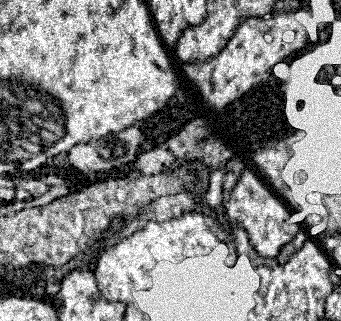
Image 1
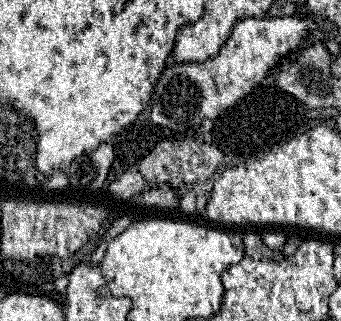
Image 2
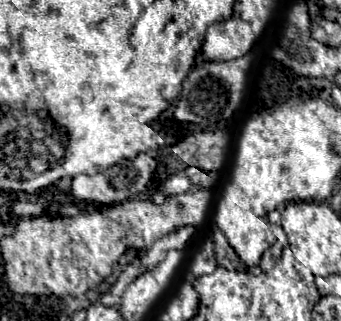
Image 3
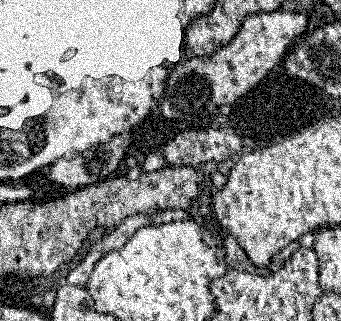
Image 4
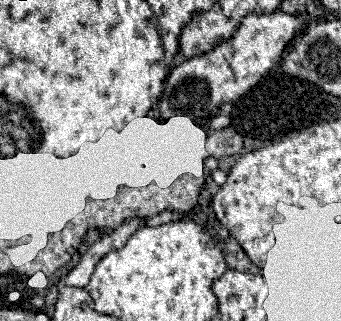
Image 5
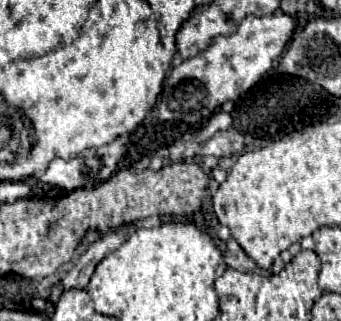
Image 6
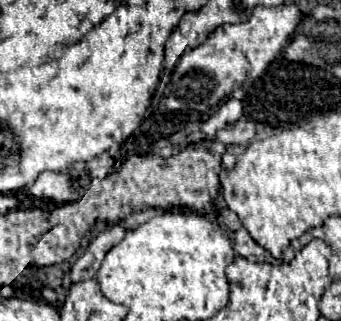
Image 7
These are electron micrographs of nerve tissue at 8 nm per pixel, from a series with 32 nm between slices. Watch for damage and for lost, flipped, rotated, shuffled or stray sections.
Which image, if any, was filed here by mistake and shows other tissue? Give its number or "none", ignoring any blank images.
none

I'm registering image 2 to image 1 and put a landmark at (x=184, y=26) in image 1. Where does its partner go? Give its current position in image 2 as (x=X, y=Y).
(x=183, y=25)

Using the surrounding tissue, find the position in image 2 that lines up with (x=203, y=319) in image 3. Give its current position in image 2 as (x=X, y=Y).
(x=229, y=312)

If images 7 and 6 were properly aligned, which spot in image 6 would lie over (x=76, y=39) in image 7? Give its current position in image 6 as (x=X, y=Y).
(x=86, y=27)

